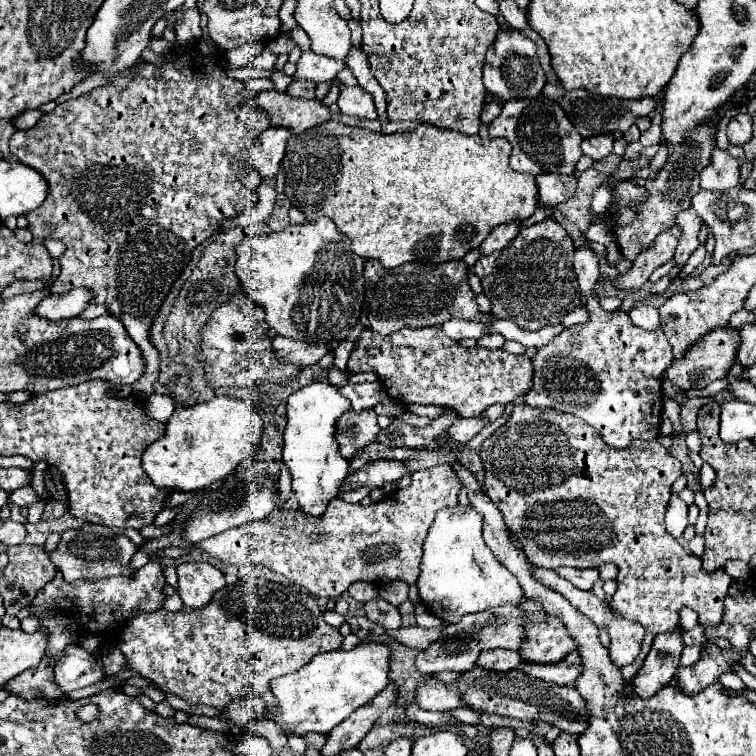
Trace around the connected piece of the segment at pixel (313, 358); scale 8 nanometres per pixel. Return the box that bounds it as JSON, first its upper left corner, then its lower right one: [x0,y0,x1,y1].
[272,336,330,366]

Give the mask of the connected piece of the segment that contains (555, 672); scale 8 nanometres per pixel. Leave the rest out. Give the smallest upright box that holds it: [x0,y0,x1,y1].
[520,650,582,686]

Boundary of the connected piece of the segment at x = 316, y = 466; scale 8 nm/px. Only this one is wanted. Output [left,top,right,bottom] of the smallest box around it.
[284,382,350,518]

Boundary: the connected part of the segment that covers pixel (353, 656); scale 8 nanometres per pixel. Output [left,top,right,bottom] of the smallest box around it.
[260,642,390,738]

